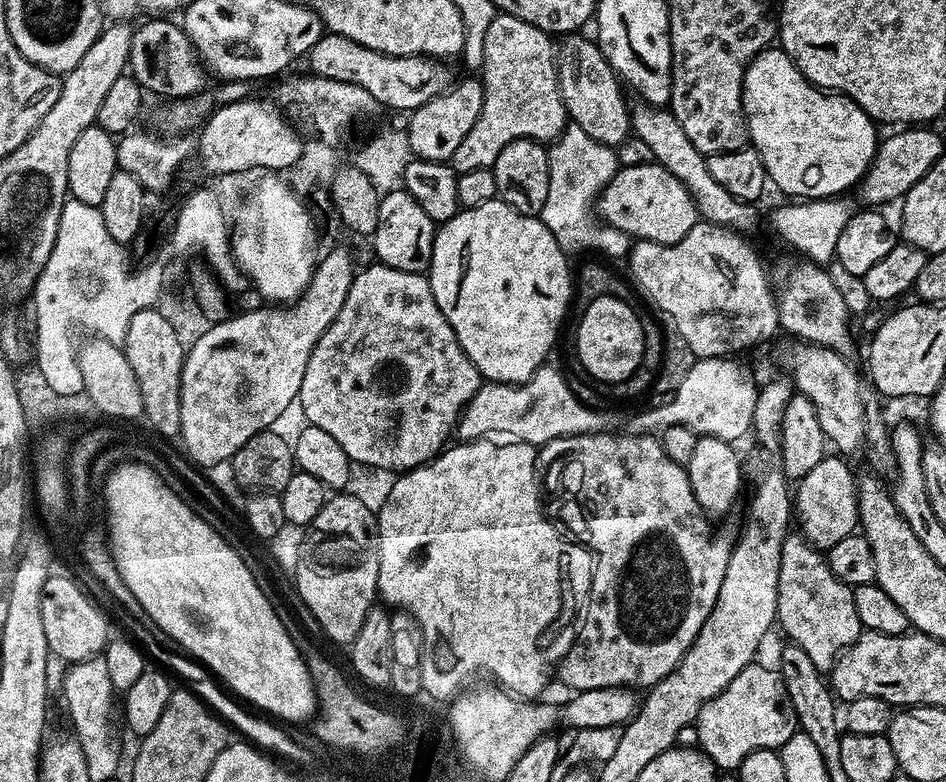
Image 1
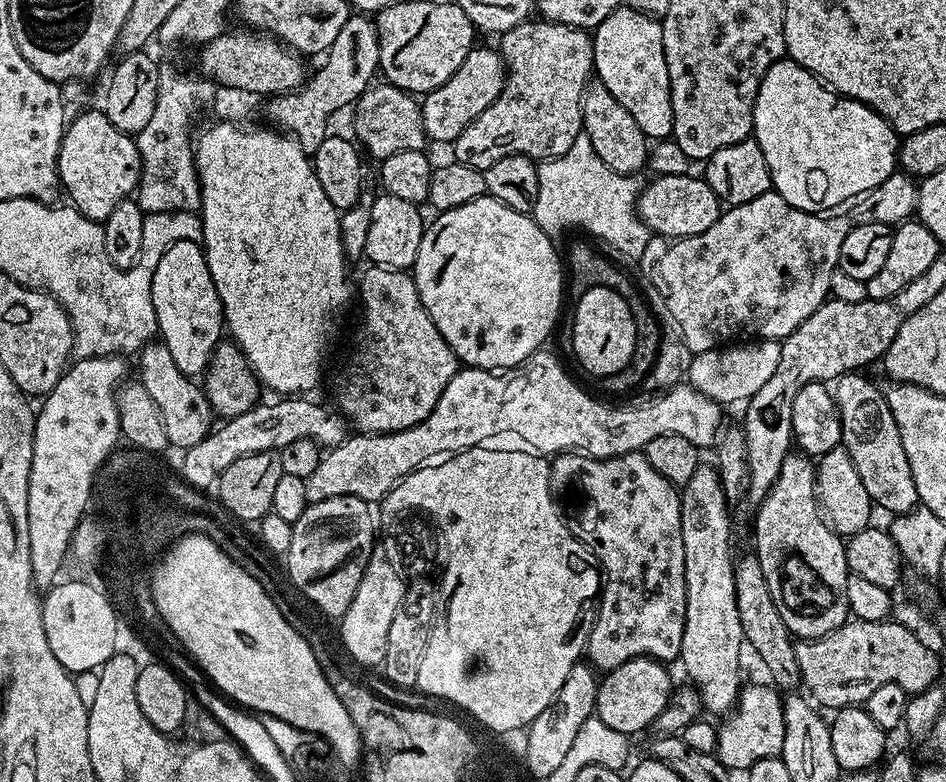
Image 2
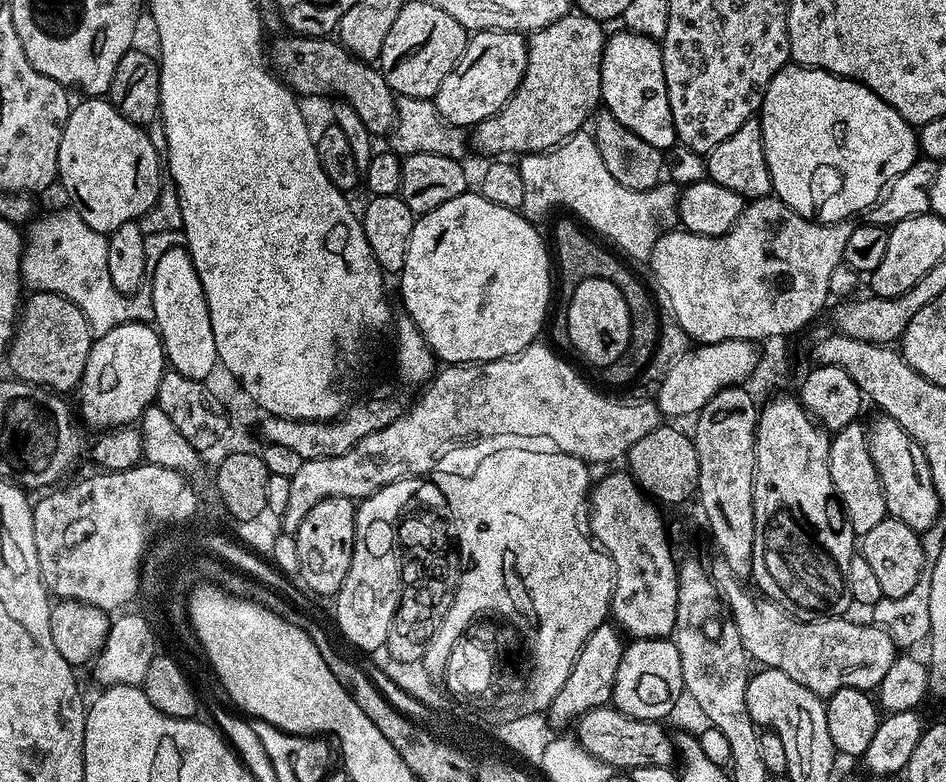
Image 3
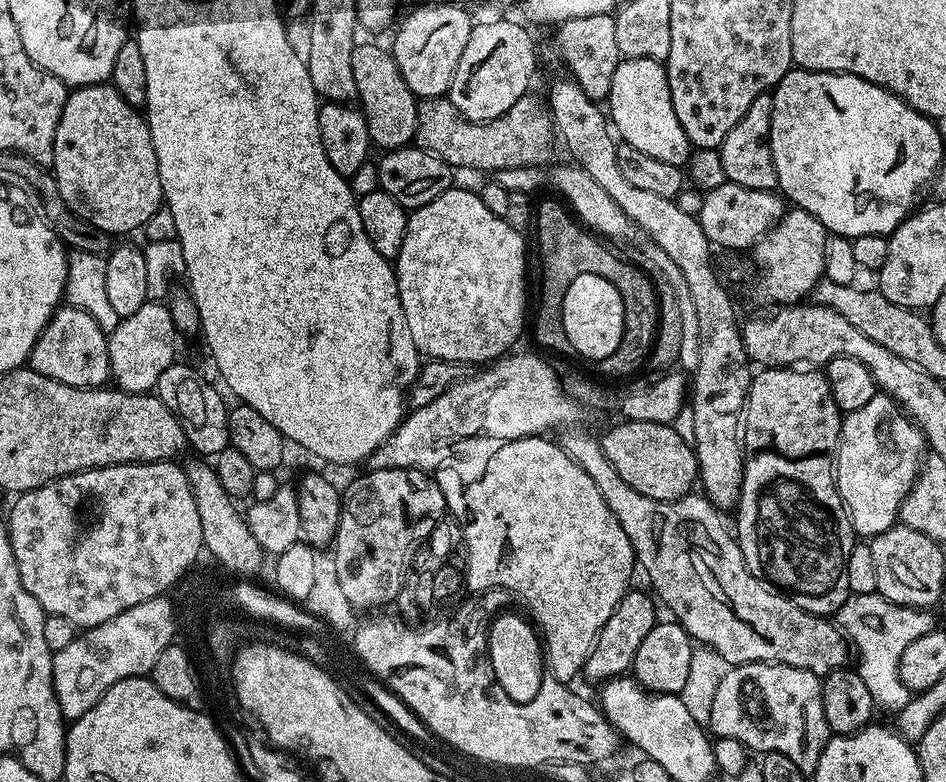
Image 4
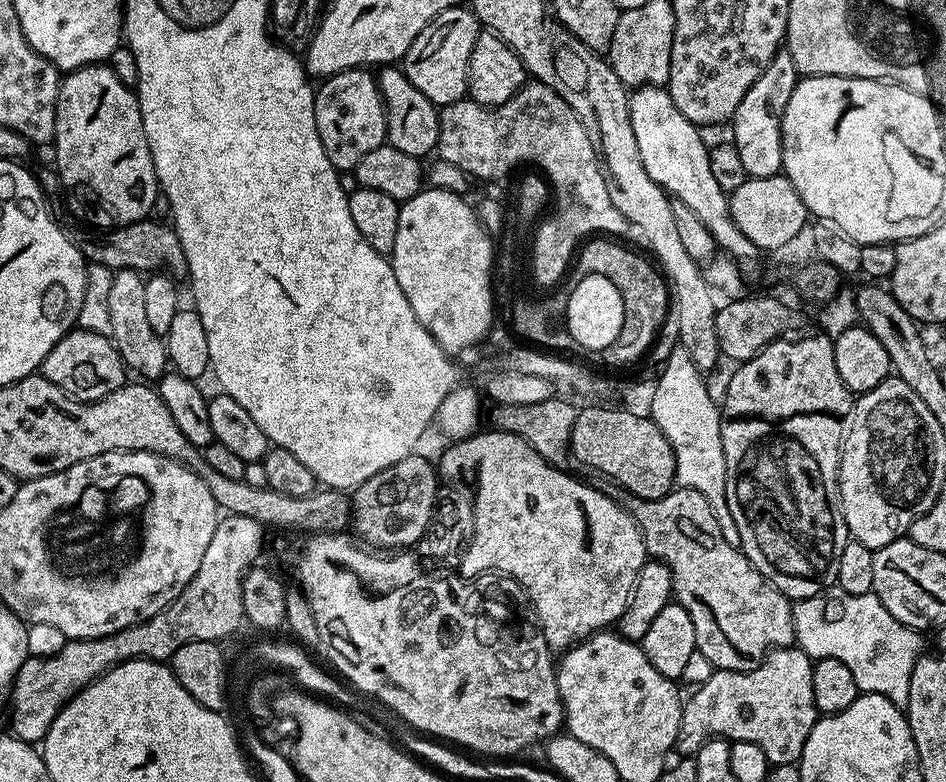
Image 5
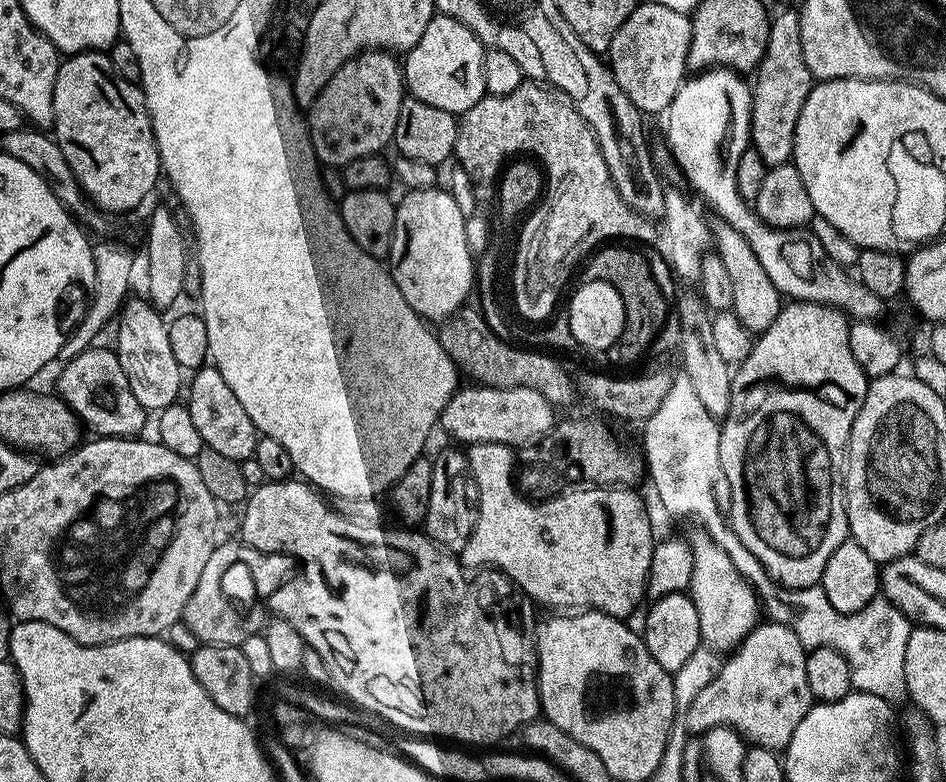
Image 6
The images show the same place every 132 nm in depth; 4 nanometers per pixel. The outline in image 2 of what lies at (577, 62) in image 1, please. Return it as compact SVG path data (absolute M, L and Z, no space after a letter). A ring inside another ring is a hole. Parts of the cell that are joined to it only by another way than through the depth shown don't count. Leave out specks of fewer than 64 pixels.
M592 82L585 88L582 118L582 132L589 136L595 153L610 170L617 171L620 175L631 176L639 173L647 165L649 137L645 136L638 122L634 122L634 117L627 112L626 106L622 106L622 102L618 102L618 98L614 98L614 94L610 94L610 90L606 90L604 84Z

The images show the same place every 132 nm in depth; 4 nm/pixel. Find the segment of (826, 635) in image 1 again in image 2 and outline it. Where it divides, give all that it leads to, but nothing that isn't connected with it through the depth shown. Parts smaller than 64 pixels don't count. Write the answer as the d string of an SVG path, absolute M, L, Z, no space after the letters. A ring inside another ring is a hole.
M789 454L757 508L754 554L792 636L801 641L820 640L848 623L846 578L850 573L845 541L822 515L813 461L803 454Z

